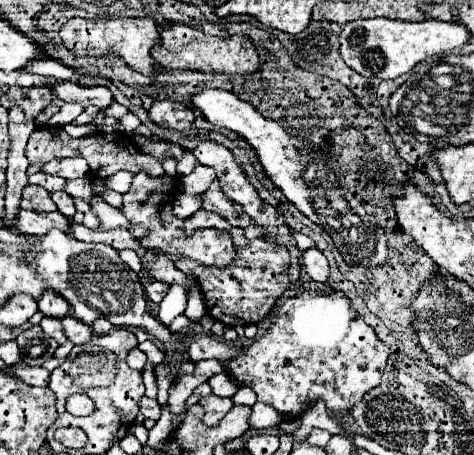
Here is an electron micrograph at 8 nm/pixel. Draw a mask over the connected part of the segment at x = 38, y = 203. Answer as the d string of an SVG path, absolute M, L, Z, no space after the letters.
M26 186L20 206L24 210L36 210L36 212L54 212L56 210L56 204L50 200L48 190L44 190L42 186Z

